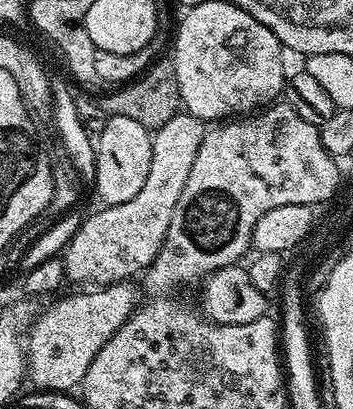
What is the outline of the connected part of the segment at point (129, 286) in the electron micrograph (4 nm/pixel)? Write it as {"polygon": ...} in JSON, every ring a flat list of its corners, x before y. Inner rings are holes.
{"polygon":[[132,280,76,293,80,294,66,295,49,310,41,309,26,335,26,374,30,382,44,390,77,389,83,383,86,368,94,364,94,356,102,352,102,344,126,324,142,301,141,291]]}

